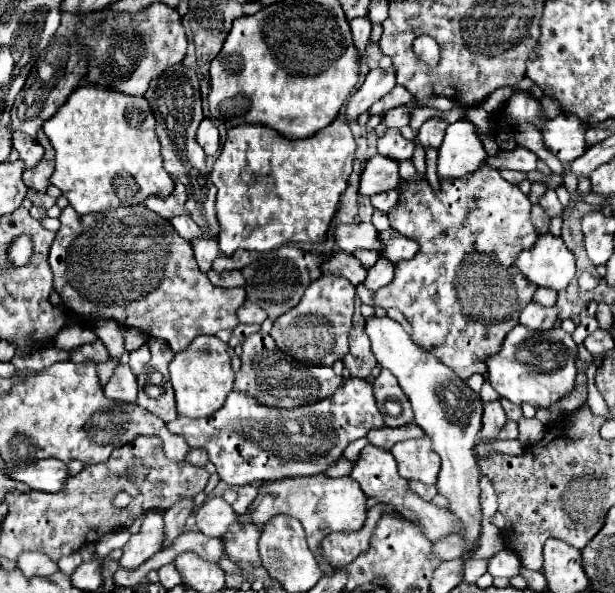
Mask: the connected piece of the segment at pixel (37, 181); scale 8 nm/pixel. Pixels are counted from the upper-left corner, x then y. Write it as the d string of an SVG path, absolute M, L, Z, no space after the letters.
M27 170L23 174L23 180L29 188L45 192L49 188L49 176L53 174L53 170Z

